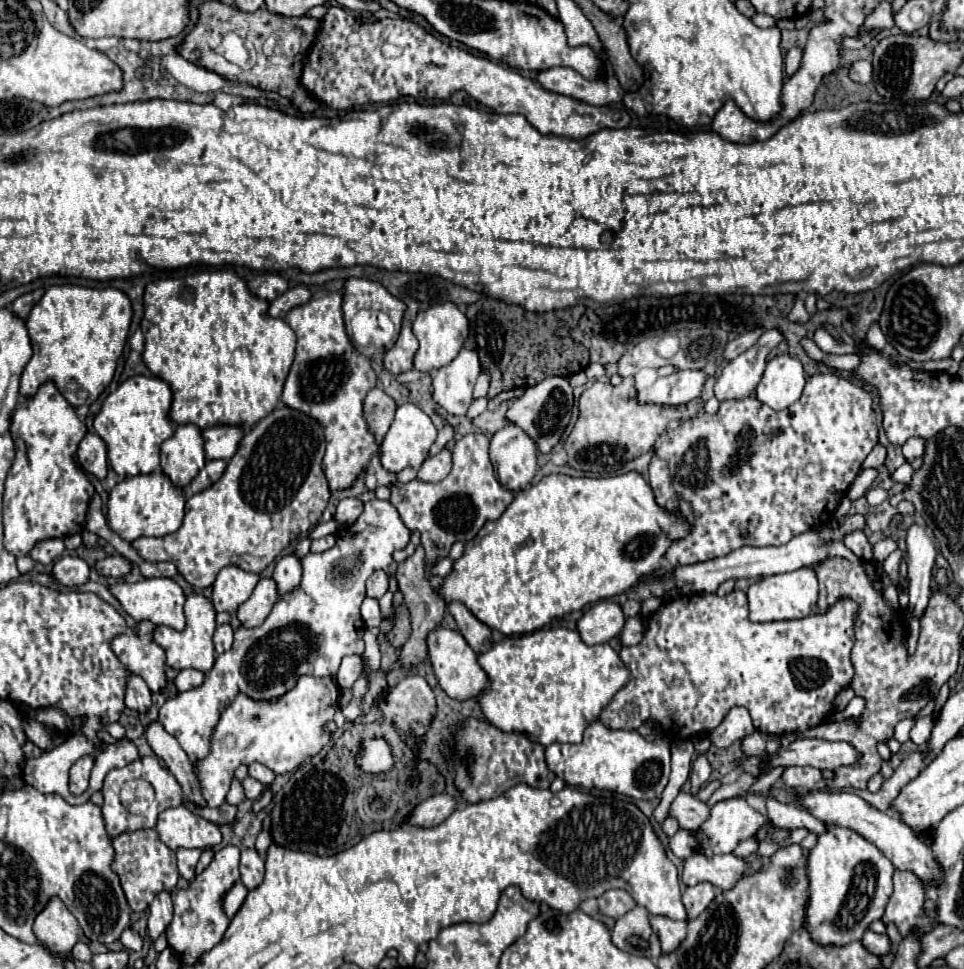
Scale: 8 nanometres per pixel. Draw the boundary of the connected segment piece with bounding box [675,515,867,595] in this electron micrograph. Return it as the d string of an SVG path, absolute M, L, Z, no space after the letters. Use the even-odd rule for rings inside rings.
M847 515L843 523L837 523L835 527L821 525L817 531L811 529L799 537L793 537L787 545L779 547L741 547L727 557L717 557L711 561L695 563L695 565L685 565L675 569L675 579L677 587L683 595L695 595L695 593L715 593L717 587L727 581L727 579L743 579L743 577L767 577L767 575L779 575L779 573L789 573L801 567L815 567L823 559L829 557L843 557L849 561L859 561L859 557L853 555L851 549L843 545L845 535L853 531L863 531L867 527L867 521L863 515Z

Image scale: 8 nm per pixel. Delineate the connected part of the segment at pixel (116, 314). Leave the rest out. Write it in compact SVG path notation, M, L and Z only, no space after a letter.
M79 285L49 287L41 297L41 301L33 307L31 315L27 317L33 357L27 363L21 377L21 395L29 397L39 389L39 385L43 385L45 381L53 381L73 407L79 407L83 403L89 405L89 401L95 401L115 375L117 359L123 355L123 347L127 343L131 315L133 315L131 301L121 289L115 287L93 289L93 287L79 287Z

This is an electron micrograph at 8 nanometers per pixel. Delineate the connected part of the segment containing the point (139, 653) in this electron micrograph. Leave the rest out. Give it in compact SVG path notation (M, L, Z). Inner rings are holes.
M133 631L119 635L111 643L119 661L135 675L143 677L153 693L159 693L167 687L167 673L165 663L167 657L157 643L141 641Z

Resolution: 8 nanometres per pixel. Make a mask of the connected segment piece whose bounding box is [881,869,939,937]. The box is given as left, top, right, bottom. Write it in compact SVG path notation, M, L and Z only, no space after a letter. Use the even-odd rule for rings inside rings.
M895 871L893 875L893 895L885 907L881 921L885 925L895 923L901 937L911 933L923 935L923 931L931 931L935 925L935 917L925 911L927 895L923 893L923 883L911 871Z

